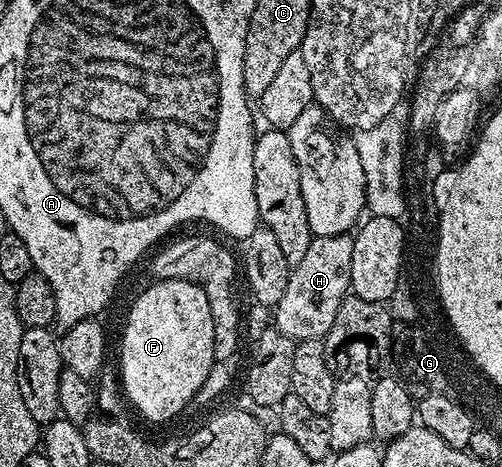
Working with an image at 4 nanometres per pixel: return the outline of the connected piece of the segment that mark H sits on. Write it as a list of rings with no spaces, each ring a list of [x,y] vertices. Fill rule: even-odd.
[[[352,235],[314,236],[311,246],[307,246],[307,254],[303,254],[298,264],[292,265],[287,290],[283,290],[283,298],[279,298],[272,309],[272,327],[294,342],[324,338],[331,330],[331,322],[335,322],[339,306],[351,292],[352,249]]]

